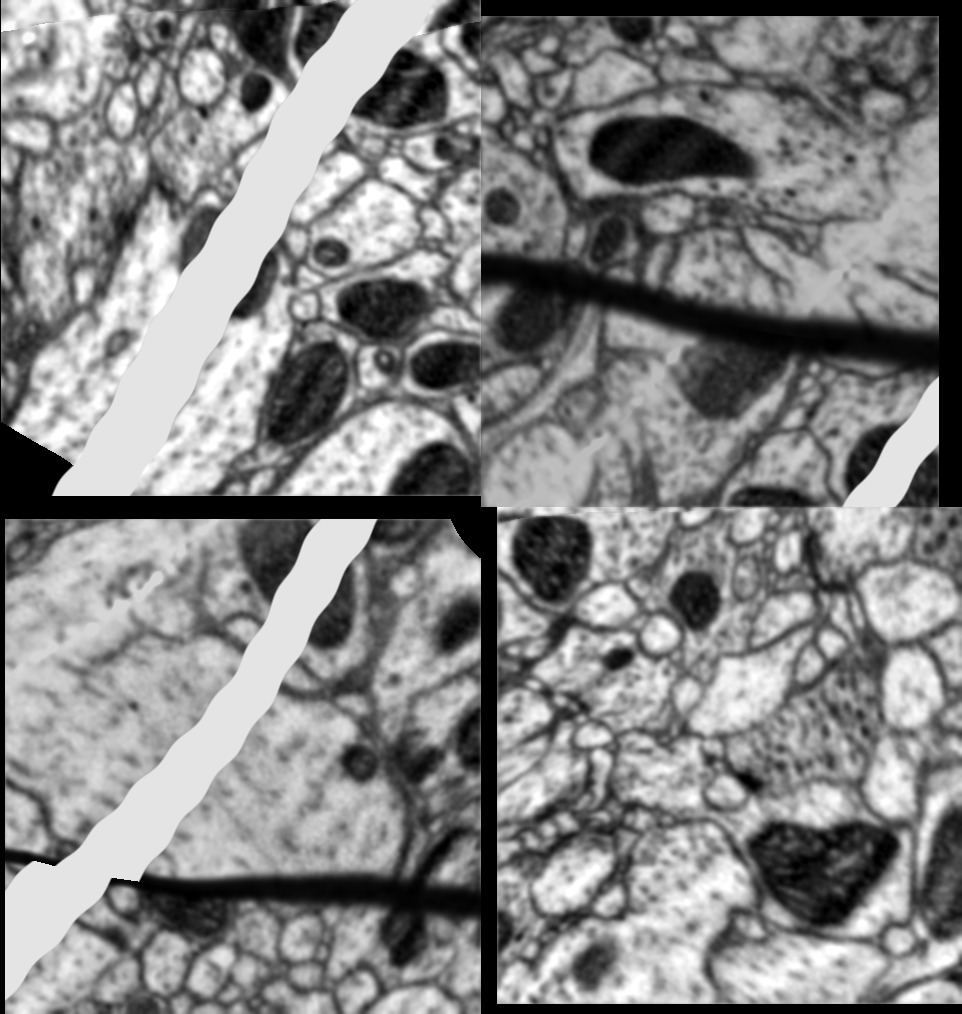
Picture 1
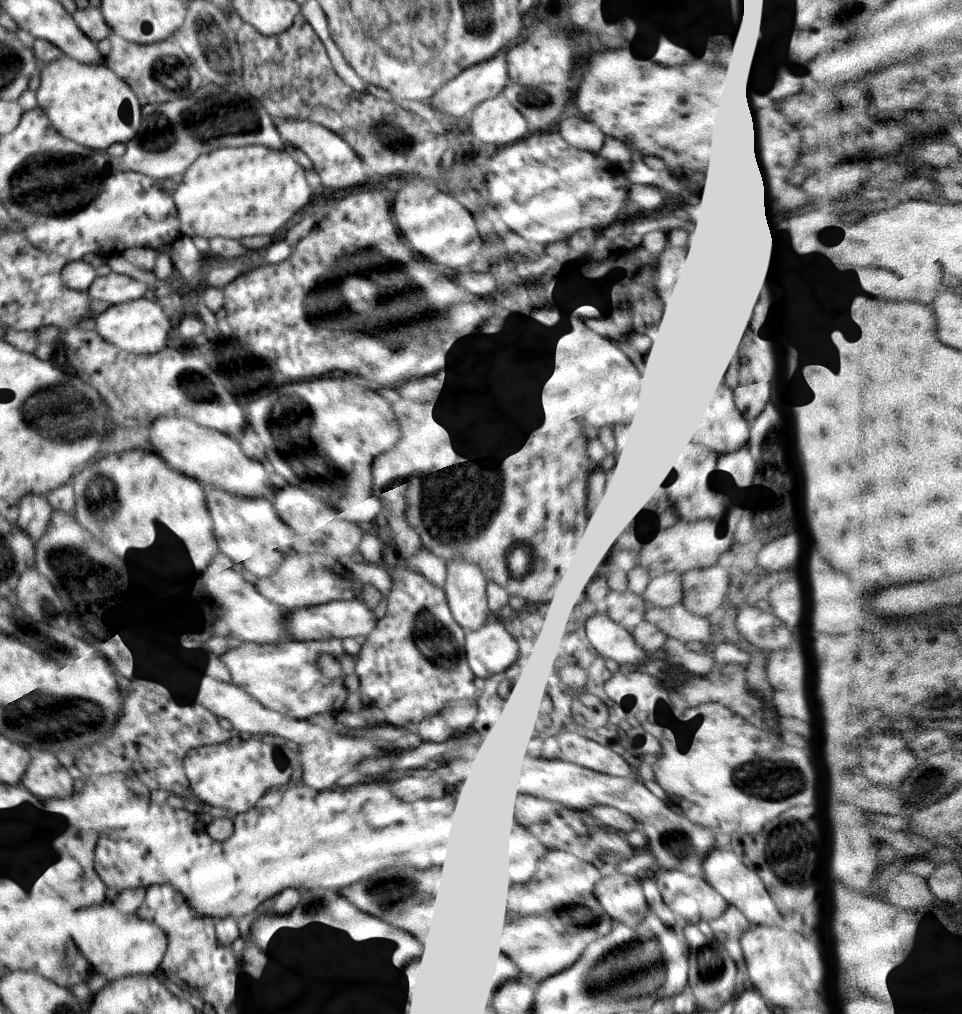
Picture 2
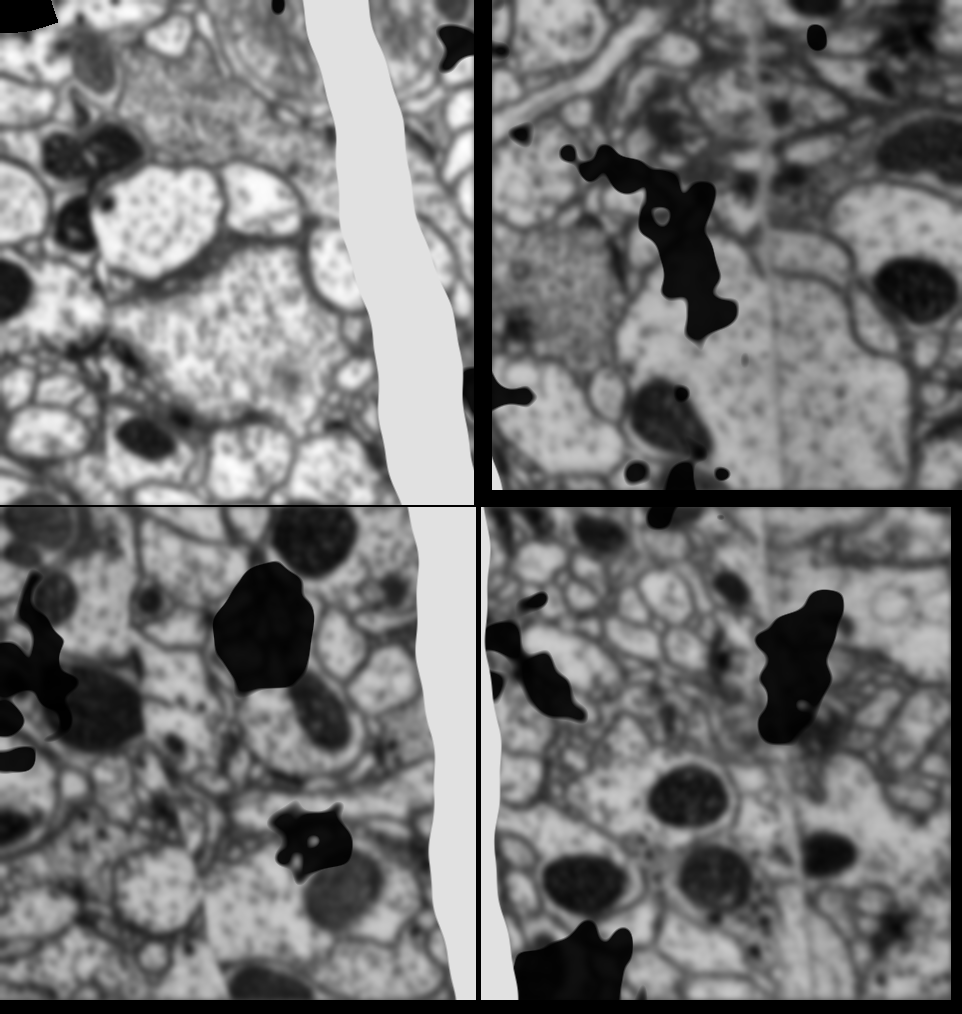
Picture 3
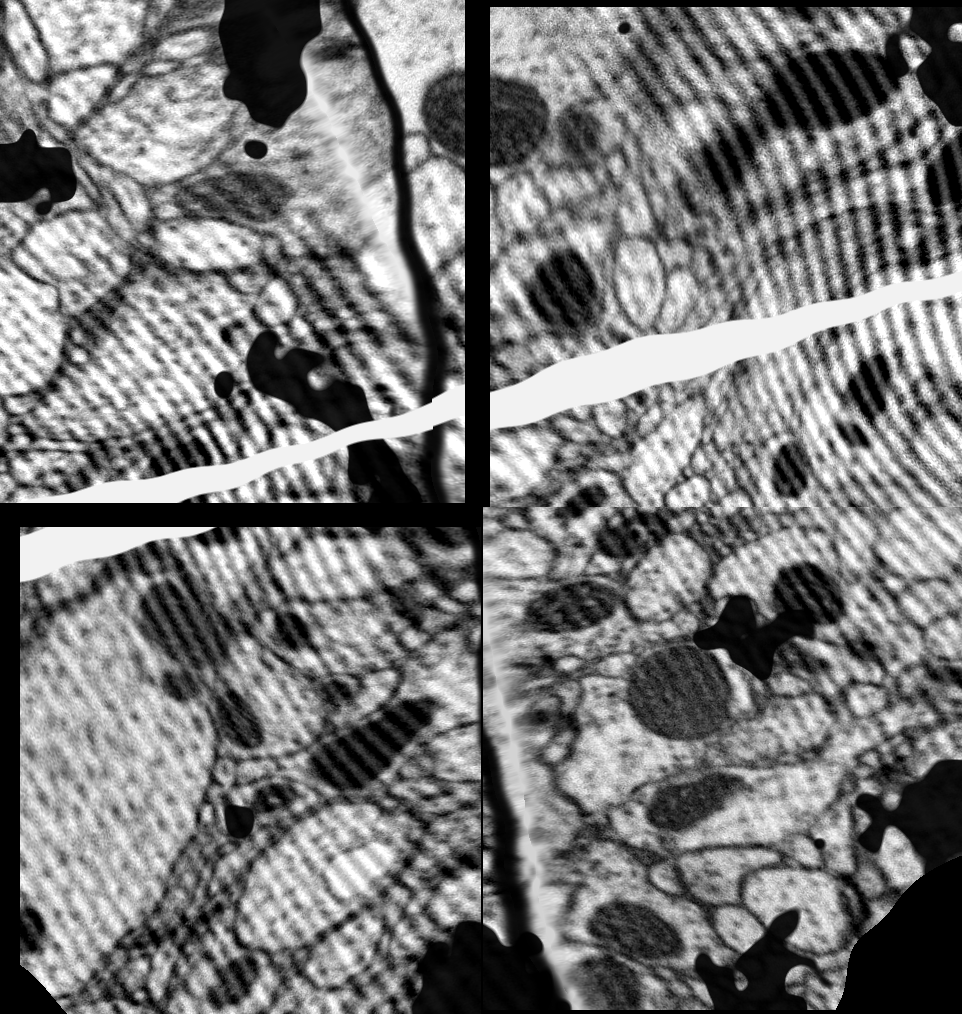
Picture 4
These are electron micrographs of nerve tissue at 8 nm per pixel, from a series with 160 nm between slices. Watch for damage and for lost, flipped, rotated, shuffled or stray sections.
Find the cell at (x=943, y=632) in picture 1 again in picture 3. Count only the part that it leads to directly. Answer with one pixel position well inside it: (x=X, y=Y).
(x=652, y=976)

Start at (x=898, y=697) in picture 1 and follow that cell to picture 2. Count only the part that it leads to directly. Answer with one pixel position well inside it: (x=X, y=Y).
(x=695, y=899)

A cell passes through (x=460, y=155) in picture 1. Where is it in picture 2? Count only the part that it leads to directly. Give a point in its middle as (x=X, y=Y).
(x=309, y=516)

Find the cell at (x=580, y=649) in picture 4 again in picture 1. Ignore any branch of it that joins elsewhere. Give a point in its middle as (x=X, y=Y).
(x=621, y=687)

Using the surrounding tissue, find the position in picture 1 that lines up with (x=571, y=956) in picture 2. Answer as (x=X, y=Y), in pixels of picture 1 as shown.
(x=915, y=865)

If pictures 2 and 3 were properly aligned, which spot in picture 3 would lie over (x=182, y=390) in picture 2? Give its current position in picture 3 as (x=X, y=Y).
(x=115, y=454)

